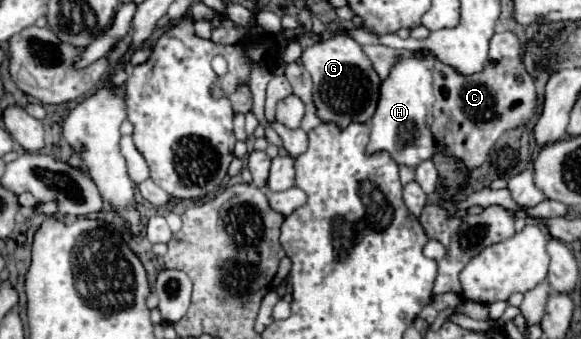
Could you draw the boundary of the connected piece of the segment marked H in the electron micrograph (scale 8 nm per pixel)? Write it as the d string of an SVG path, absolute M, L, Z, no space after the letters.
M419 53L415 57L399 57L397 65L389 71L389 77L381 81L381 97L377 103L377 113L371 121L371 139L367 153L389 151L399 165L417 167L421 161L431 159L431 107L433 107L433 53Z

